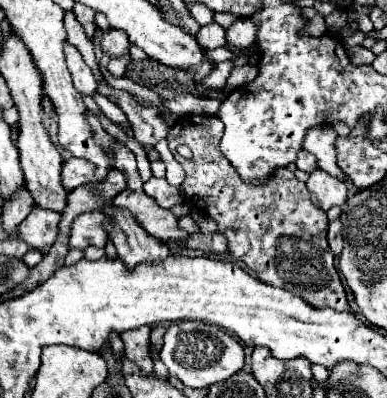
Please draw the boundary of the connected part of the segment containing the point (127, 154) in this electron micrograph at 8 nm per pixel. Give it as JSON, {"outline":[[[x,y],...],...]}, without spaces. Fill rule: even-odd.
{"outline":[[[113,143],[111,145],[111,153],[115,157],[115,169],[123,171],[125,177],[127,177],[127,187],[133,189],[133,191],[139,191],[143,189],[143,181],[139,177],[139,171],[137,171],[137,161],[135,161],[135,155],[123,145],[123,143]]]}

